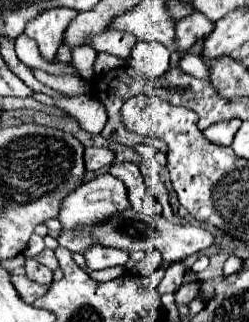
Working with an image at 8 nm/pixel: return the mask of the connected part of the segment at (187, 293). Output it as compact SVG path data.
M191 281L191 283L185 283L185 285L179 287L179 291L175 293L175 301L187 305L187 303L193 301L197 295L199 295L199 283L193 283L193 281Z

